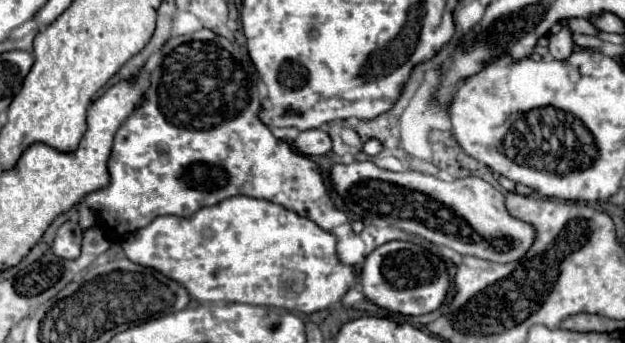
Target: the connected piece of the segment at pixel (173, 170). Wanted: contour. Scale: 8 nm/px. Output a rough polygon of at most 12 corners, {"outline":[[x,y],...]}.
{"outline":[[209,29],[169,39],[85,197],[117,235],[233,195],[347,223]]}

